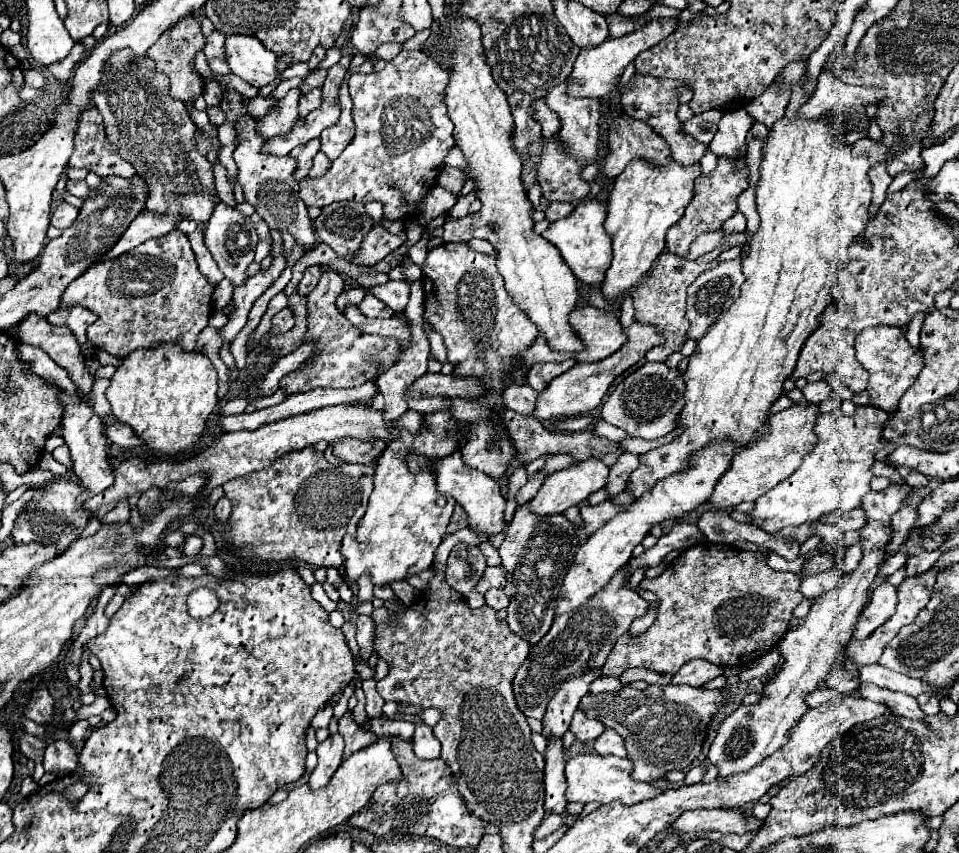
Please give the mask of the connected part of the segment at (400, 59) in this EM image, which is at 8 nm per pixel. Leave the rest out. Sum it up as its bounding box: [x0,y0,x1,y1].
[300,50,454,218]

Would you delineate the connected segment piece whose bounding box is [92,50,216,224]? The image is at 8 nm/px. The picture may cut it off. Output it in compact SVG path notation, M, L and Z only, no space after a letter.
M118 50L116 54L110 54L110 60L106 60L106 68L102 74L100 84L92 92L92 104L104 118L106 136L112 144L116 144L120 156L128 160L138 174L146 180L150 188L150 198L146 202L148 210L154 212L174 212L174 214L188 214L194 222L208 222L210 214L214 212L214 176L212 166L196 148L196 124L190 120L190 114L186 110L186 104L172 98L170 94L170 82L164 72L154 70L154 62L148 56L134 56L130 50Z

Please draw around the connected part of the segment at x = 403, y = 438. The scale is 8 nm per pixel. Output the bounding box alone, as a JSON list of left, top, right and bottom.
[342,406,460,586]

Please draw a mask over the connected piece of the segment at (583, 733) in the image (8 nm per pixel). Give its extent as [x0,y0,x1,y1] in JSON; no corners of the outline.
[570,710,604,742]

